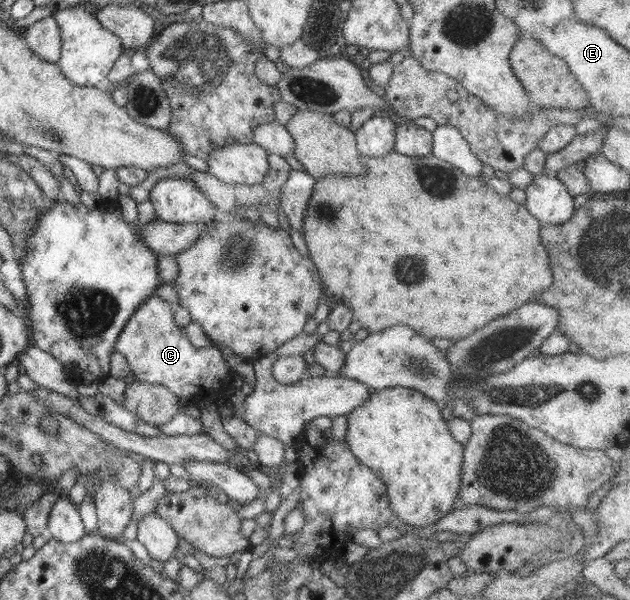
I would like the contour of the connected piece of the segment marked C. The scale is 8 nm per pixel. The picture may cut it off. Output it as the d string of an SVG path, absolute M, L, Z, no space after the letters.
M160 297L146 299L136 313L132 313L126 325L122 328L121 334L115 343L115 350L126 356L130 371L136 377L136 381L154 383L166 386L174 395L181 399L187 399L189 403L200 403L207 400L215 402L220 411L231 409L229 387L229 371L232 370L226 360L222 358L222 352L215 346L206 348L195 348L188 340L185 329L180 328L174 320L176 307L163 301Z

